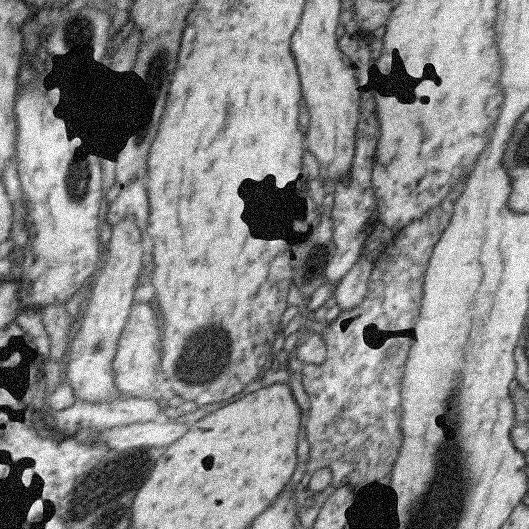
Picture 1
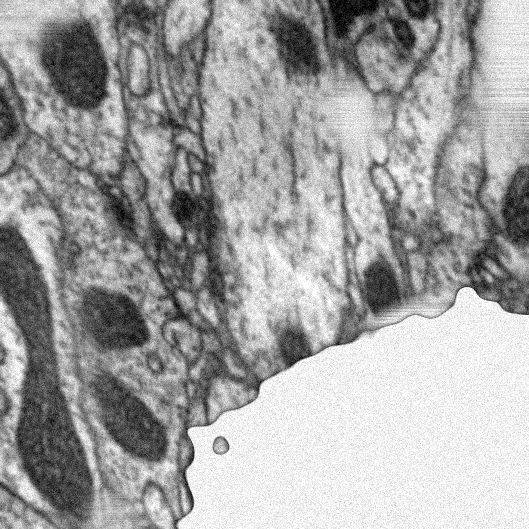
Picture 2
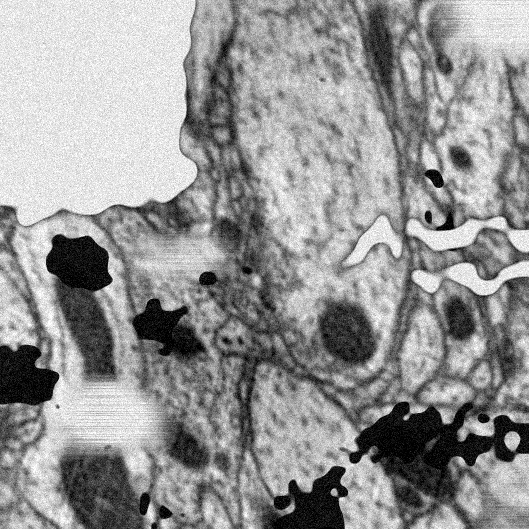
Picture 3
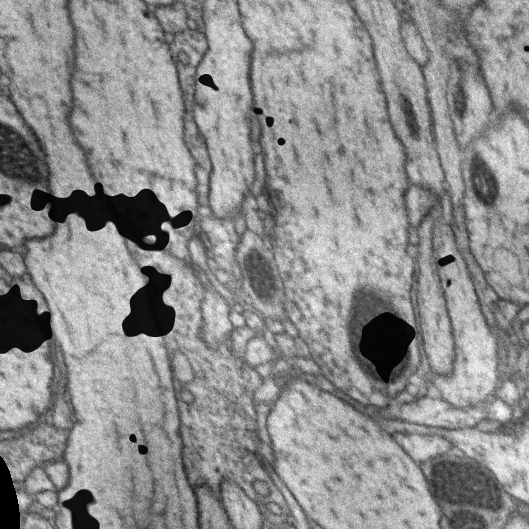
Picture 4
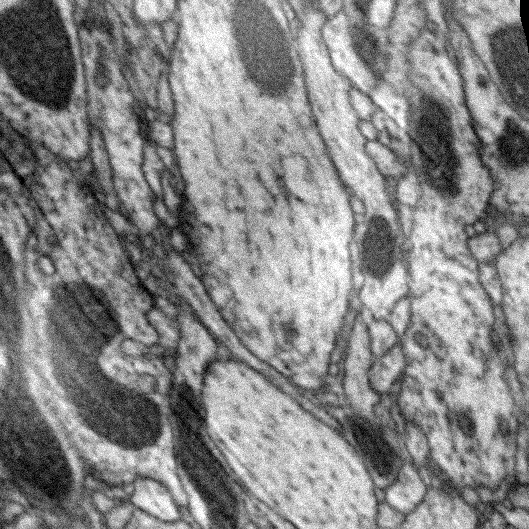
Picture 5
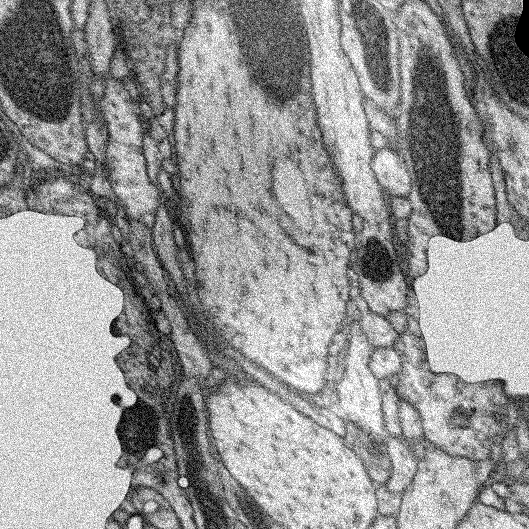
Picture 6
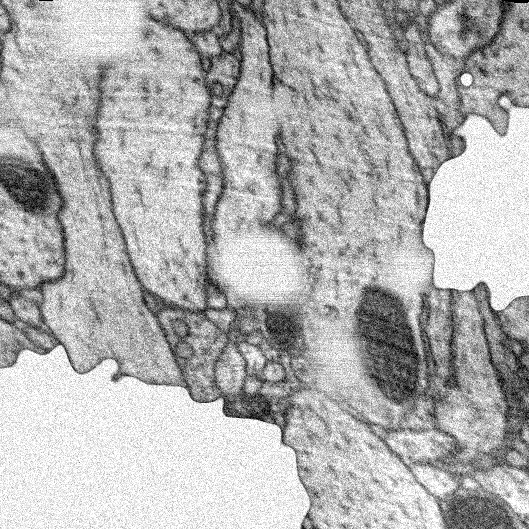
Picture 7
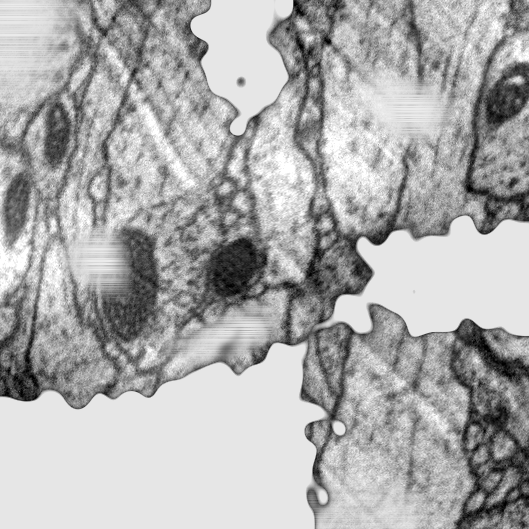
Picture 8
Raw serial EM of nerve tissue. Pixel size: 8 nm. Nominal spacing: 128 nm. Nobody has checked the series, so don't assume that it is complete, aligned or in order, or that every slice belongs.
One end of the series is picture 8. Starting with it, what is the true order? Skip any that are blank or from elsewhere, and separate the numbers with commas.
8, 7, 4, 1, 3, 2, 5, 6

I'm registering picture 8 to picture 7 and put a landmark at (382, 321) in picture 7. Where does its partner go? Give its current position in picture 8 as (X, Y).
(136, 269)

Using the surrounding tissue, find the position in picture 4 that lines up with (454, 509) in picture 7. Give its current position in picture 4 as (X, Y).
(444, 481)

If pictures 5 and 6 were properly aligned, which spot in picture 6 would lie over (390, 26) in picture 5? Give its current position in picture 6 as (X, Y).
(400, 14)

